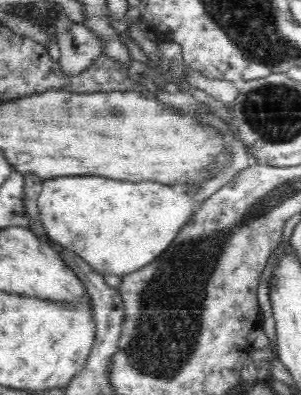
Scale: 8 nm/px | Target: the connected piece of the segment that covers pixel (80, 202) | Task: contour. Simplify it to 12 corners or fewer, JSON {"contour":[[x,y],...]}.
{"contour":[[249,166],[198,192],[94,175],[44,180],[49,240],[124,278],[154,262],[194,210]]}

